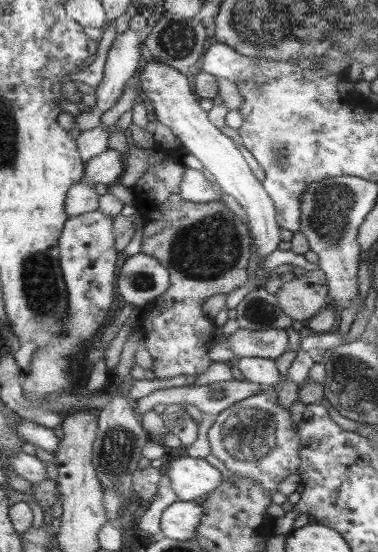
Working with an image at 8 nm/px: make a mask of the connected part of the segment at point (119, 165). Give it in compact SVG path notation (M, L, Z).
M107 149L103 154L92 158L86 165L86 178L83 182L90 185L117 182L124 171L124 161L119 154L114 149Z

